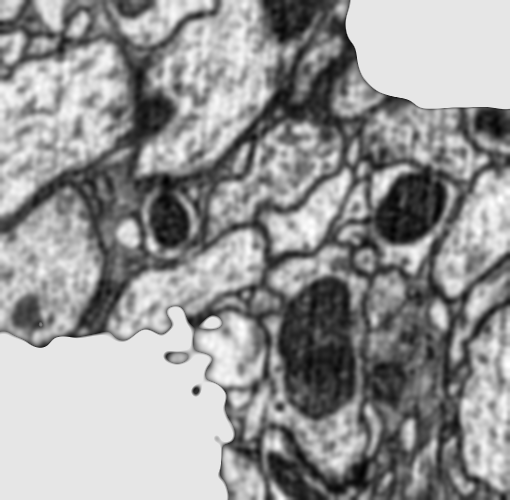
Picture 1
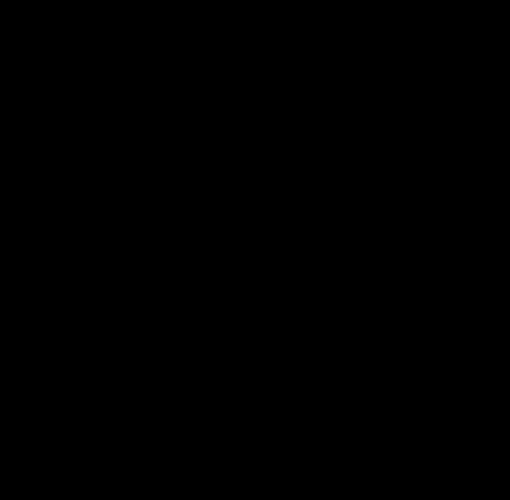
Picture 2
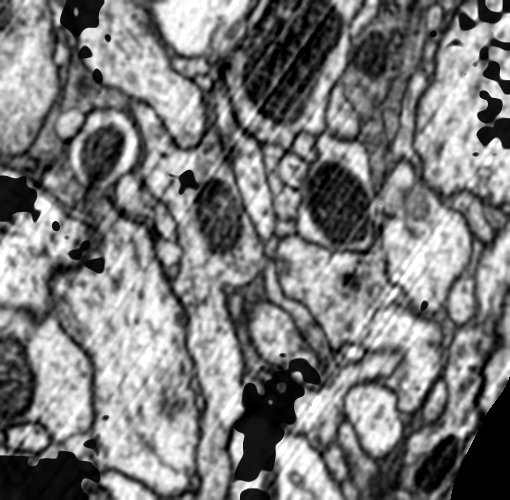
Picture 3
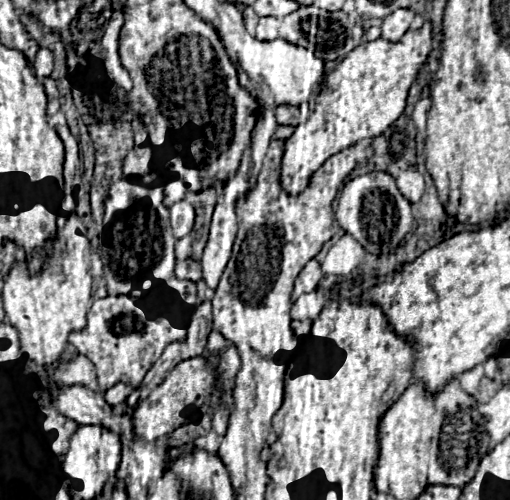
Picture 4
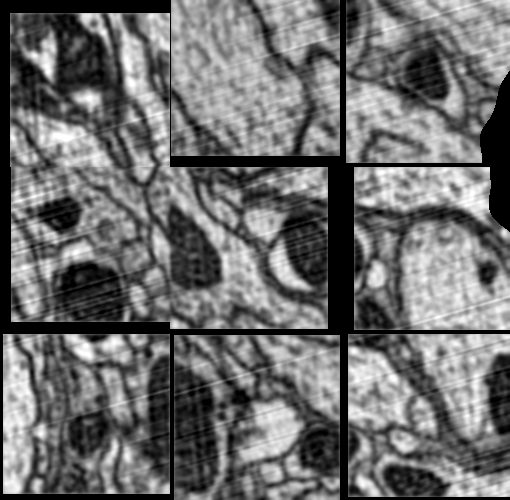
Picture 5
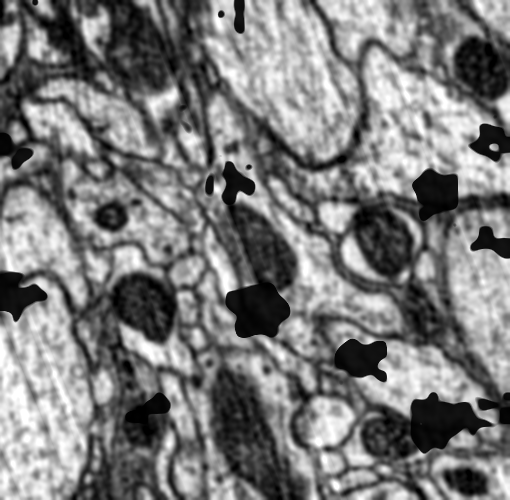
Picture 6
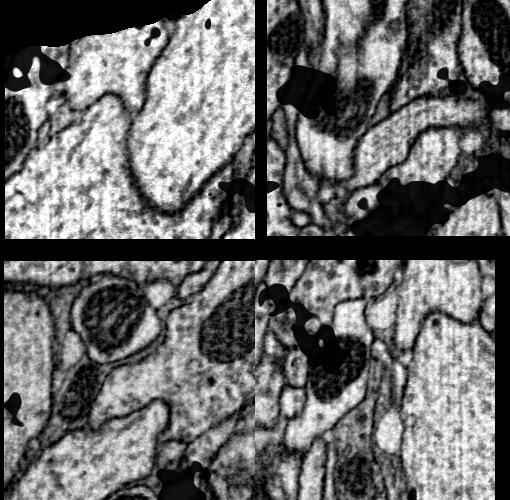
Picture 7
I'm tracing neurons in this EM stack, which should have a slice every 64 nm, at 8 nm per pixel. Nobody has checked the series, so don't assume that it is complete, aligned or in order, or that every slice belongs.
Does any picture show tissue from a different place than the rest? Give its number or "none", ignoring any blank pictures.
none

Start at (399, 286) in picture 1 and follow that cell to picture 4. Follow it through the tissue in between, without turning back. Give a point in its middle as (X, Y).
(138, 160)

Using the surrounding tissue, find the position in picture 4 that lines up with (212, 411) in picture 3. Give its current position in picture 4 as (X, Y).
(254, 464)

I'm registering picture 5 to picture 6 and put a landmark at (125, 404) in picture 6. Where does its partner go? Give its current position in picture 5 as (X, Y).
(68, 408)

